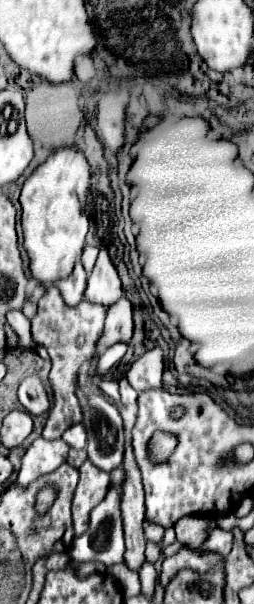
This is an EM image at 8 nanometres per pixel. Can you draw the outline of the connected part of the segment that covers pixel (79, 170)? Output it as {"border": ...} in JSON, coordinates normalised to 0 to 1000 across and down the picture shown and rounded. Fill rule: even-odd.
{"border":[[[252,243],[205,250],[87,306],[79,339],[94,412],[118,422],[118,449],[157,472],[197,475],[220,462],[268,459],[323,422],[346,386],[346,359],[331,359],[299,310],[354,310],[354,290],[362,280],[331,253],[307,243]]]}

